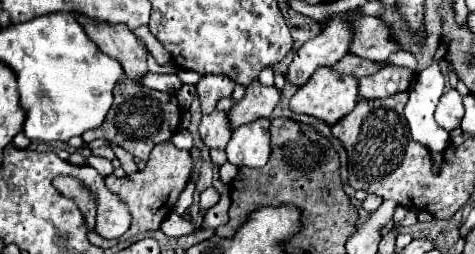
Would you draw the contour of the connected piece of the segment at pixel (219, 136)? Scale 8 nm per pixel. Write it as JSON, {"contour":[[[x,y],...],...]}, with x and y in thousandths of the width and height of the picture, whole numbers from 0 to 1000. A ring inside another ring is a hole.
{"contour":[[[453,433],[440,457],[427,457],[427,472],[419,488],[419,535],[436,583],[474,591],[474,575],[486,543],[482,488],[478,488],[478,441]]]}

